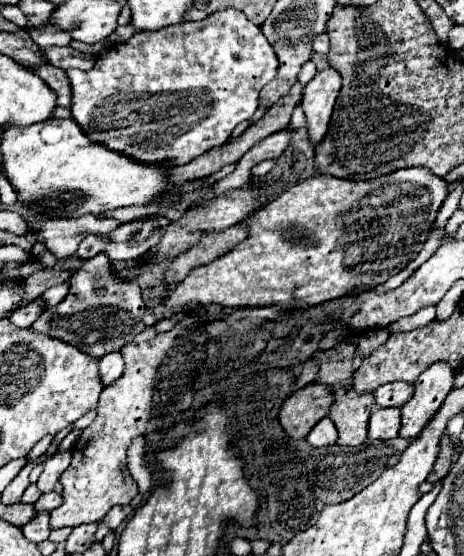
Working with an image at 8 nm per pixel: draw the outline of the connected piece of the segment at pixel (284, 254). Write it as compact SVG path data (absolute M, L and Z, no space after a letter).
M408 167L370 181L350 181L328 175L310 177L292 185L266 207L258 209L254 217L248 219L248 237L232 251L194 269L182 283L170 287L166 305L182 307L192 301L200 305L216 303L224 307L258 307L274 303L288 305L292 299L316 305L342 297L352 289L380 285L402 271L420 253L446 195L448 181L426 167Z

